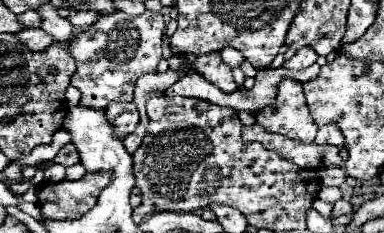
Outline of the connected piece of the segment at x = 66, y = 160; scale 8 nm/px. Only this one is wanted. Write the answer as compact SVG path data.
M67 144L67 146L63 146L63 148L57 152L57 156L55 156L51 162L63 164L63 166L73 166L73 164L79 164L81 158L79 158L77 148L75 148L73 144Z

